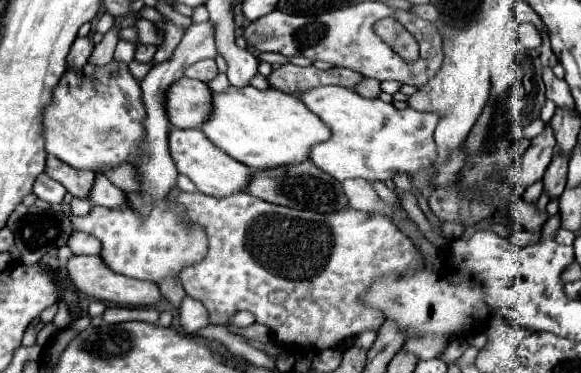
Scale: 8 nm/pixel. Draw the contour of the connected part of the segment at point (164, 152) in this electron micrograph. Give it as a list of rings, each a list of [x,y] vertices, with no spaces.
[[[193,22],[181,44],[175,48],[173,56],[167,62],[155,64],[149,74],[141,80],[141,90],[143,90],[143,104],[147,110],[145,118],[145,142],[143,142],[143,152],[147,158],[137,160],[135,164],[139,166],[143,190],[139,194],[127,194],[129,206],[125,210],[111,210],[111,208],[99,208],[93,206],[91,212],[83,218],[73,216],[73,226],[75,230],[93,234],[95,238],[101,240],[103,252],[101,258],[107,262],[107,266],[123,276],[137,278],[137,280],[151,280],[159,282],[165,276],[177,276],[179,270],[185,264],[193,264],[201,260],[207,254],[207,238],[199,228],[189,228],[183,218],[181,218],[181,208],[167,208],[165,198],[169,188],[175,186],[177,180],[177,168],[169,156],[169,144],[167,144],[167,134],[171,130],[171,124],[165,114],[165,92],[167,88],[183,76],[183,70],[199,60],[205,58],[215,58],[215,40],[213,40],[213,28],[209,22]]]

